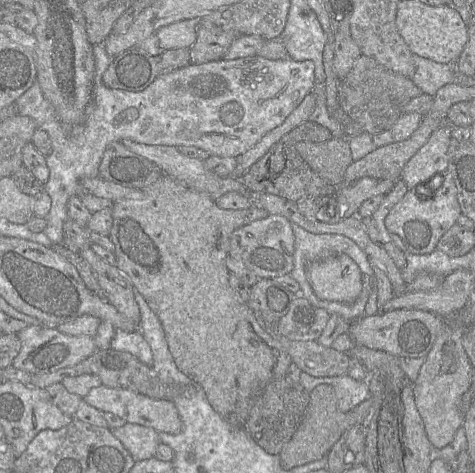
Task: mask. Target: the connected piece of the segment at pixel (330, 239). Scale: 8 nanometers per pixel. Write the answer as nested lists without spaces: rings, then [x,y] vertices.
[[[291,222],[294,233],[294,267],[290,275],[300,286],[301,290],[309,289],[309,279],[307,276],[308,264],[316,259],[326,258],[333,254],[346,254],[352,258],[360,268],[363,275],[369,277],[374,275],[366,253],[350,238],[340,234],[315,234],[311,233],[297,223]]]

